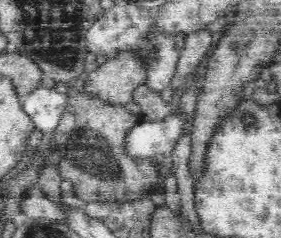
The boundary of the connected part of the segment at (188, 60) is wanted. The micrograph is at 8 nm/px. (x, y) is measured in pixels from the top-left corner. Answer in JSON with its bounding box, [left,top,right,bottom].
[171,30,212,85]

